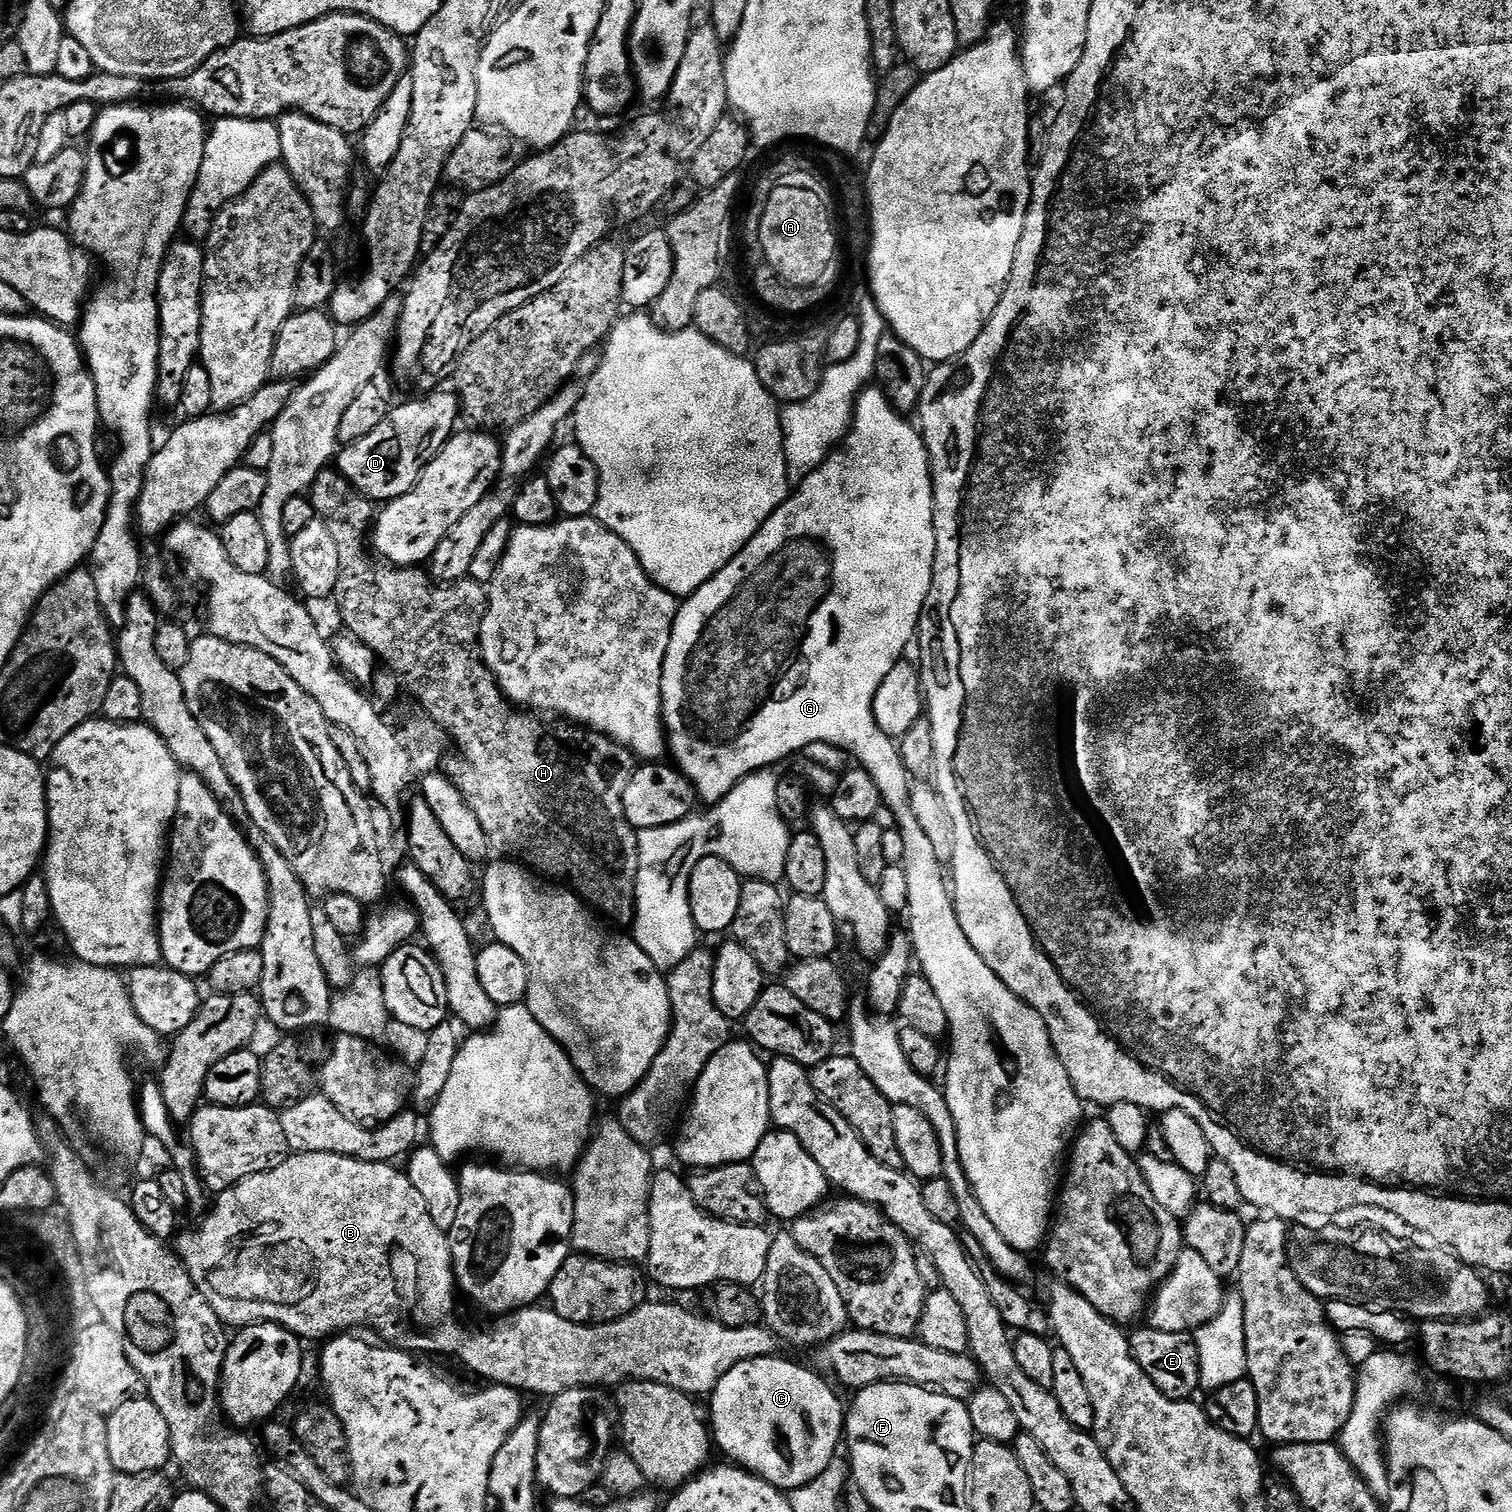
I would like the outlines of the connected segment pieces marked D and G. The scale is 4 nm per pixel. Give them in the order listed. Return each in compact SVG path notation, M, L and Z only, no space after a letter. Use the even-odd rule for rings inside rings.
M433 390L427 393L427 395L425 395L423 398L416 398L420 400L412 400L409 402L409 404L400 404L397 406L397 408L395 405L395 407L393 407L391 411L389 411L386 419L379 426L377 426L377 428L375 428L373 432L371 432L371 434L366 434L366 438L362 438L361 440L359 440L358 442L354 442L353 444L343 445L343 447L341 447L338 452L338 462L340 460L338 471L340 475L345 476L349 484L351 484L352 487L356 489L356 491L361 492L363 496L367 496L368 499L373 502L387 502L389 500L396 500L402 494L406 494L408 491L410 491L410 489L413 488L418 481L420 481L420 476L426 470L426 466L428 465L428 463L431 462L436 457L436 455L441 452L441 450L443 450L444 443L451 436L453 436L454 429L457 427L457 425L455 426L456 419L461 419L462 409L460 406L460 397L456 395L455 391L444 391L445 390Z
M879 386L865 388L856 399L856 415L853 416L852 426L839 447L822 466L818 466L818 470L811 472L800 483L785 500L784 505L760 527L758 534L750 538L747 546L725 568L718 570L714 578L710 578L697 592L693 592L677 607L674 630L670 634L670 650L666 650L666 662L662 670L666 748L670 756L673 756L671 759L675 767L679 768L683 776L692 783L697 797L703 803L705 800L705 805L708 806L719 804L720 800L726 798L726 794L730 794L730 790L734 790L734 786L741 784L746 777L771 769L776 766L772 764L786 759L787 756L795 757L808 750L806 748L811 744L816 743L845 748L856 759L853 761L859 767L866 769L870 778L874 778L874 782L878 782L878 790L884 799L883 807L894 812L896 827L903 839L905 858L902 867L910 889L906 909L906 917L908 916L906 931L912 937L914 960L919 971L930 982L931 988L937 992L948 1019L947 1039L952 1040L952 1045L946 1048L946 1071L943 1073L945 1076L942 1091L950 1106L950 1114L954 1114L954 1126L958 1130L960 1161L966 1170L966 1178L974 1194L978 1194L978 1202L982 1202L982 1210L986 1210L990 1222L994 1222L994 1227L1002 1233L1002 1238L1006 1238L1006 1242L1010 1242L1010 1246L1014 1246L1020 1252L1032 1254L1039 1244L1041 1247L1045 1243L1050 1232L1054 1201L1062 1184L1062 1165L1082 1124L1082 1119L1080 1120L1082 1101L1070 1082L1070 1074L1066 1074L1066 1066L1062 1066L1050 1042L1046 1022L1042 1022L1042 1018L1022 998L1018 998L1018 994L1010 991L1006 982L1002 982L1002 978L998 978L998 974L994 974L994 970L990 970L990 966L982 962L982 956L970 946L970 940L966 938L966 930L962 930L962 924L958 922L956 901L950 891L945 861L938 858L929 835L922 830L922 825L914 814L914 807L911 806L914 784L900 757L897 741L885 734L874 718L874 698L878 694L878 686L882 686L882 678L886 678L886 674L890 674L890 670L894 670L894 666L901 663L903 656L900 655L907 650L911 640L913 643L917 635L920 615L930 594L936 553L932 509L932 467L928 464L928 451L923 436L920 435L917 425L913 421L911 424L908 420L911 419L905 418L889 404L888 395Z

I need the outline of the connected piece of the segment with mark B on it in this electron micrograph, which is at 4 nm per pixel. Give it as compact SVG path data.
M318 1152L289 1155L288 1160L282 1162L282 1166L274 1166L274 1170L254 1174L238 1182L233 1188L227 1188L226 1191L219 1193L215 1197L216 1205L209 1210L208 1217L197 1226L196 1232L181 1231L179 1233L174 1244L175 1251L184 1263L184 1269L190 1274L194 1286L198 1286L202 1298L210 1302L214 1314L218 1314L218 1318L224 1321L225 1325L232 1327L233 1324L233 1329L245 1328L247 1324L280 1324L286 1330L293 1332L295 1336L299 1336L301 1341L320 1340L319 1342L324 1342L337 1334L356 1330L352 1328L369 1328L370 1331L377 1332L381 1336L379 1339L385 1345L401 1348L403 1352L413 1354L445 1352L448 1356L457 1356L470 1371L477 1372L484 1382L515 1388L521 1394L533 1392L534 1395L545 1396L545 1398L551 1398L575 1388L604 1390L609 1387L607 1384L619 1386L633 1380L653 1380L656 1384L665 1384L693 1398L707 1397L718 1386L720 1379L730 1370L734 1370L734 1366L738 1366L738 1362L775 1356L781 1351L782 1341L766 1326L756 1324L746 1326L744 1329L734 1329L721 1324L715 1318L707 1320L706 1317L699 1316L696 1312L687 1312L680 1304L652 1304L653 1302L646 1302L638 1310L626 1314L621 1320L611 1320L609 1324L579 1324L562 1318L552 1311L551 1307L525 1306L492 1322L496 1324L490 1325L489 1328L467 1328L460 1321L459 1314L456 1313L458 1289L456 1275L452 1269L452 1248L448 1245L448 1234L438 1230L434 1218L430 1218L430 1210L426 1210L426 1202L422 1194L418 1194L414 1182L410 1182L407 1171L400 1169L399 1172L395 1167L397 1165L392 1162L379 1164L378 1162L360 1161L355 1160L354 1157L339 1156L338 1153Z

